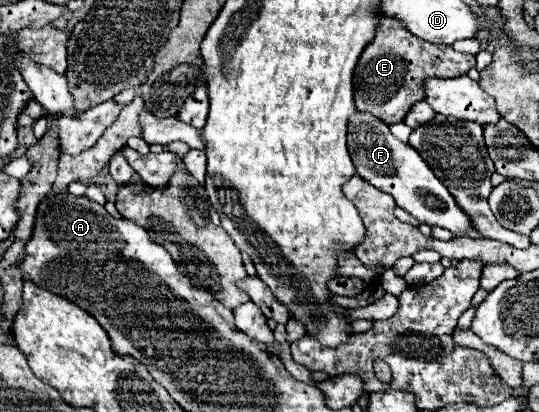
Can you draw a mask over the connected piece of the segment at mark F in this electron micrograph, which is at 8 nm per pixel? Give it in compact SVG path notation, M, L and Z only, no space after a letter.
M357 112L349 118L349 134L347 144L351 152L351 160L357 168L357 174L361 178L369 180L375 188L391 194L403 210L407 210L411 216L415 216L419 222L441 226L453 234L453 238L467 236L473 228L473 222L467 212L459 208L455 198L449 194L449 190L443 186L443 182L433 174L433 170L425 164L425 160L409 146L399 142L391 132L389 126L375 116L367 112Z

